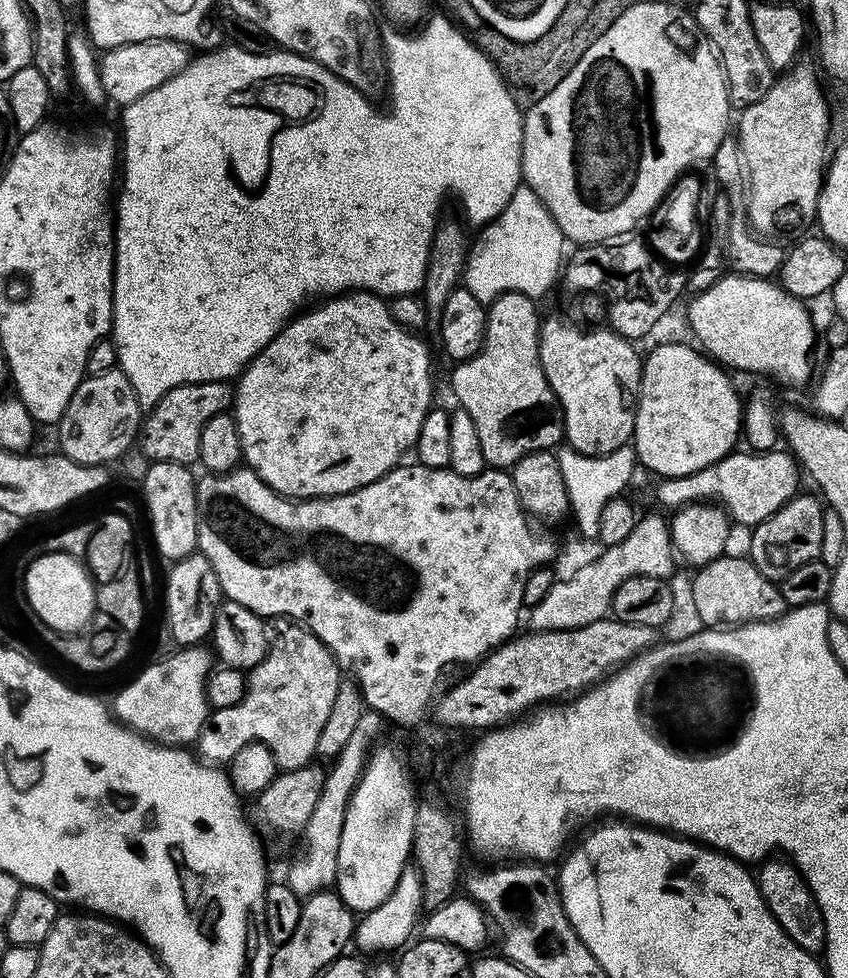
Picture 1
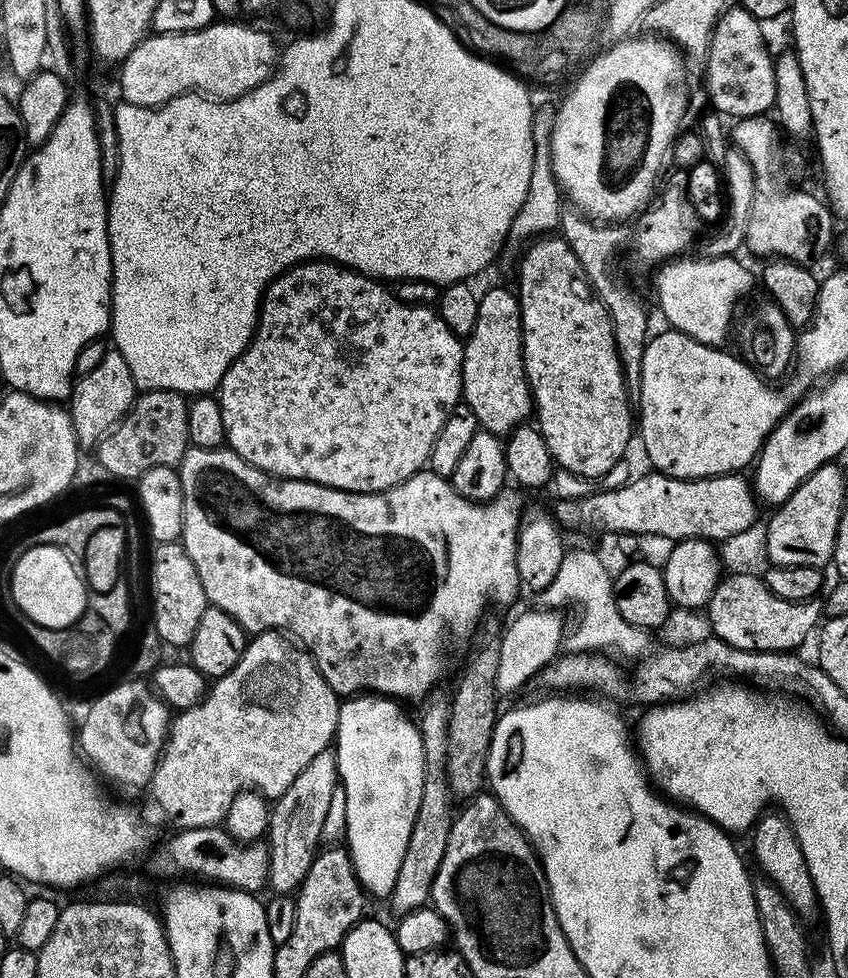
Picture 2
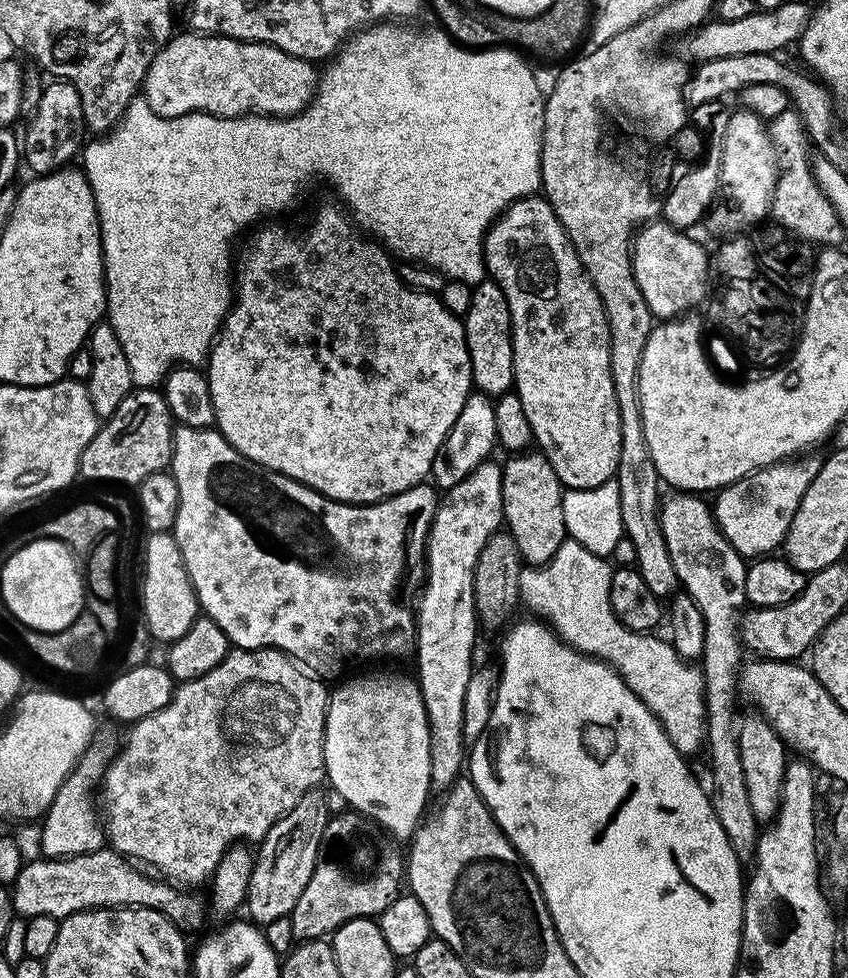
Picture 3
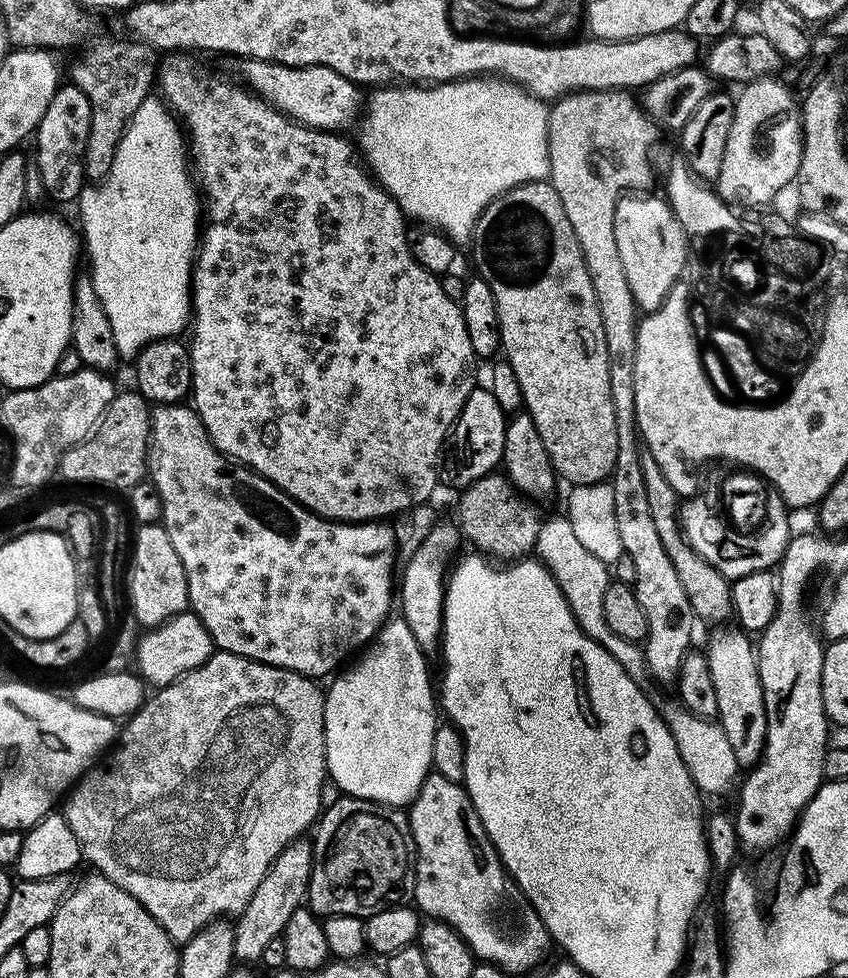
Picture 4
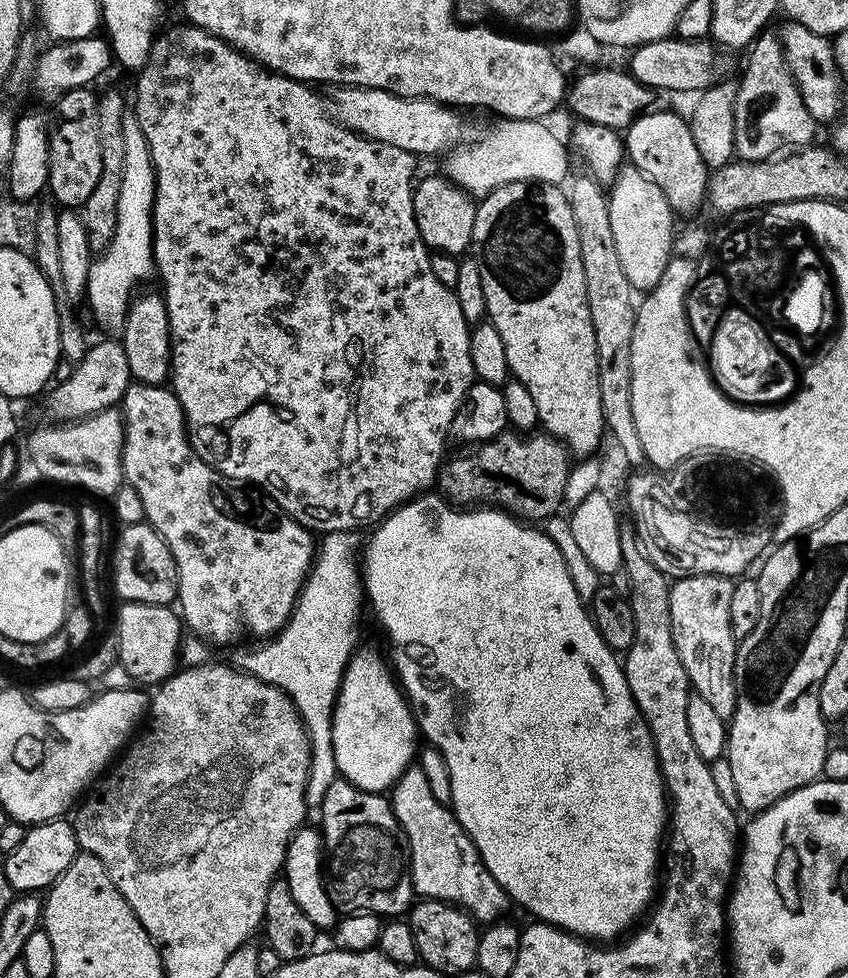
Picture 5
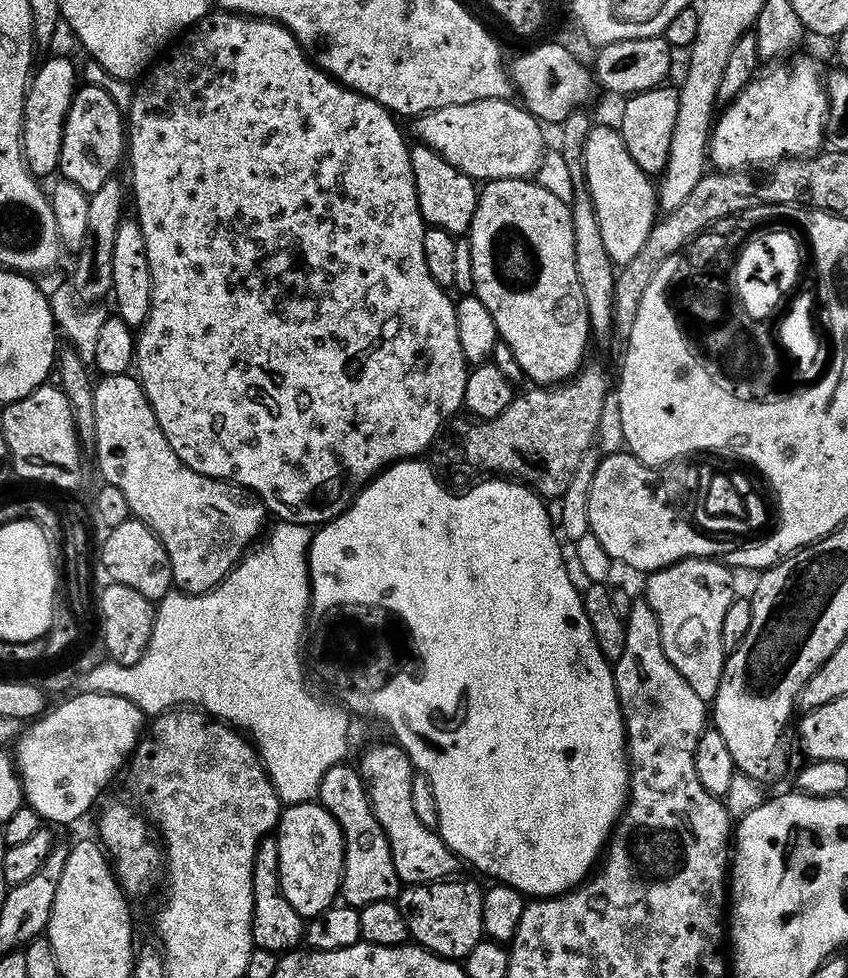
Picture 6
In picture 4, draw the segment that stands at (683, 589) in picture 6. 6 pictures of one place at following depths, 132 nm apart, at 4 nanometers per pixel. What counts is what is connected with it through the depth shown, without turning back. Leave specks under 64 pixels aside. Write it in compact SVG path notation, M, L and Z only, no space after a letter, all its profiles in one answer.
M731 626L725 632L716 632L708 640L706 655L710 666L710 679L714 682L714 691L718 694L716 716L730 738L730 747L734 749L734 758L741 769L751 770L760 761L766 742L766 702L762 682L758 678L757 654L749 633L739 627Z

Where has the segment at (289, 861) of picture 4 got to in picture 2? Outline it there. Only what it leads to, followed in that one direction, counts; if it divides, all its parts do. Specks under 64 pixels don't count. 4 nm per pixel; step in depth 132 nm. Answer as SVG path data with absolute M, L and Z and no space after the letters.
M335 751L318 754L290 782L286 794L275 797L268 817L266 847L268 849L267 887L276 894L292 894L299 889L322 844L323 822L329 813L334 788L340 784L340 771Z

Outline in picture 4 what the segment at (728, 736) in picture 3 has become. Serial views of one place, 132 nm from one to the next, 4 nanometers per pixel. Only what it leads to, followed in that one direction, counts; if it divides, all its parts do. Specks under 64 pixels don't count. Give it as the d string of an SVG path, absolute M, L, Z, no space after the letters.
M646 450L641 451L640 461L642 462L642 479L646 482L646 498L650 505L650 515L654 518L654 527L662 538L662 546L666 546L666 554L670 554L670 562L674 562L674 570L678 573L678 579L686 590L686 598L690 598L690 606L696 611L697 617L708 620L724 620L733 615L732 607L732 585L727 578L706 562L703 556L699 556L688 544L684 537L684 529L678 519L681 501L676 491L666 482L666 474L662 474L658 462L654 462L654 454Z

